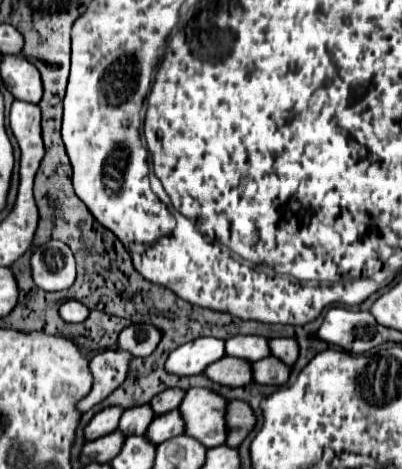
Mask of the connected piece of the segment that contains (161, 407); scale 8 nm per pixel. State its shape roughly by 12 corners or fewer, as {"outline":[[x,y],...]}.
{"outline":[[168,388],[150,404],[156,414],[176,410],[186,392]]}

